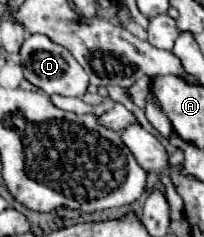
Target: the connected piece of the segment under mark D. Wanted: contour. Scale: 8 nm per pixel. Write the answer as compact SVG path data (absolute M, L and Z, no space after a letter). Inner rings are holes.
M32 34L30 38L26 38L26 42L20 48L20 62L24 68L26 80L50 96L52 94L62 94L62 96L84 96L86 94L88 74L84 72L84 68L74 60L74 56L66 48L54 44L50 38L42 34Z

